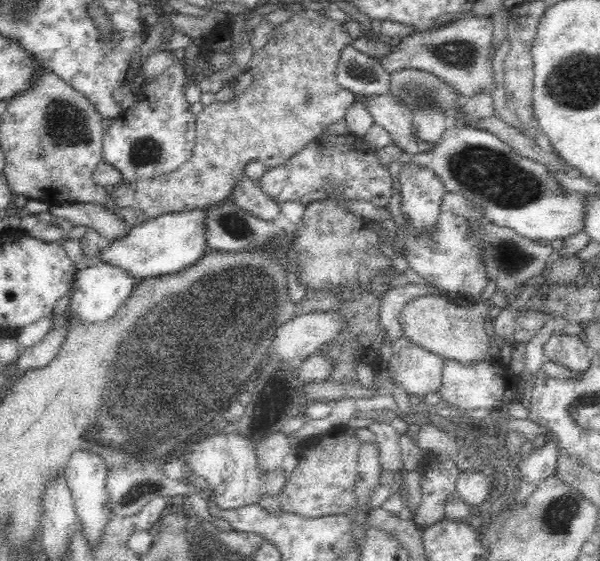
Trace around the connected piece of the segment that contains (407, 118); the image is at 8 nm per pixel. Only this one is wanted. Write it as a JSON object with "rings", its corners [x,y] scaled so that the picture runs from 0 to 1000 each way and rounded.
{"rings":[[[652,166],[597,171],[597,178],[607,178],[622,205],[623,221],[645,232],[672,273],[695,276],[727,260],[728,253],[700,246],[697,237],[690,235],[688,196],[680,182],[665,178]]]}

